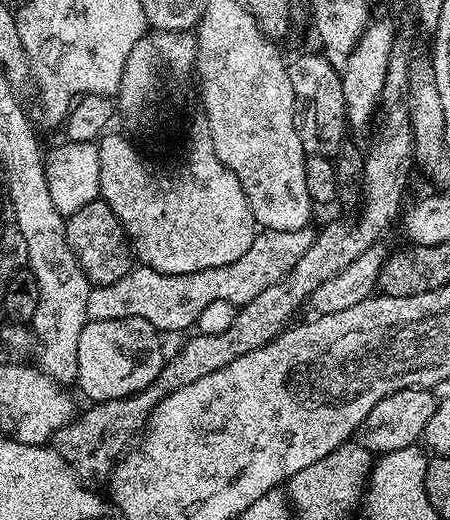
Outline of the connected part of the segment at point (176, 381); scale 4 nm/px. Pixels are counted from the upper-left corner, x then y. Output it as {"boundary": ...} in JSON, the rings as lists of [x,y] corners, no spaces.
{"boundary":[[[400,42],[392,49],[389,57],[389,69],[385,73],[385,85],[383,86],[383,98],[381,100],[383,124],[379,127],[379,140],[372,145],[371,152],[368,153],[367,160],[363,163],[363,208],[356,213],[355,219],[343,219],[340,223],[325,224],[322,230],[318,230],[315,241],[305,253],[305,257],[301,257],[301,261],[297,261],[297,265],[275,285],[271,285],[269,289],[259,293],[249,304],[240,306],[235,319],[233,319],[233,325],[225,330],[225,333],[209,336],[196,334],[193,339],[192,337],[188,338],[182,349],[164,364],[161,373],[145,390],[130,395],[129,398],[117,398],[109,402],[92,404],[84,414],[82,412],[70,423],[59,429],[52,439],[52,450],[56,451],[74,469],[80,482],[87,485],[96,485],[95,483],[102,480],[103,482],[108,480],[112,469],[134,444],[136,437],[146,428],[148,417],[165,396],[171,395],[187,384],[192,384],[193,381],[197,381],[198,377],[208,376],[209,373],[216,372],[217,369],[227,367],[237,357],[244,356],[245,353],[252,352],[253,349],[263,347],[268,341],[278,336],[279,332],[290,324],[291,320],[289,319],[298,313],[299,306],[302,303],[304,306],[310,300],[311,295],[317,289],[317,285],[329,281],[329,277],[337,277],[337,273],[341,273],[341,269],[345,269],[345,265],[353,265],[353,261],[357,261],[357,257],[361,257],[361,253],[365,253],[365,249],[376,246],[382,240],[379,238],[390,229],[391,222],[394,219],[396,222],[400,218],[405,207],[403,194],[407,191],[407,174],[410,173],[411,167],[413,168],[413,156],[415,154],[414,133],[411,128],[409,109],[410,79],[413,72],[411,59],[407,56],[410,51],[409,44]]]}

